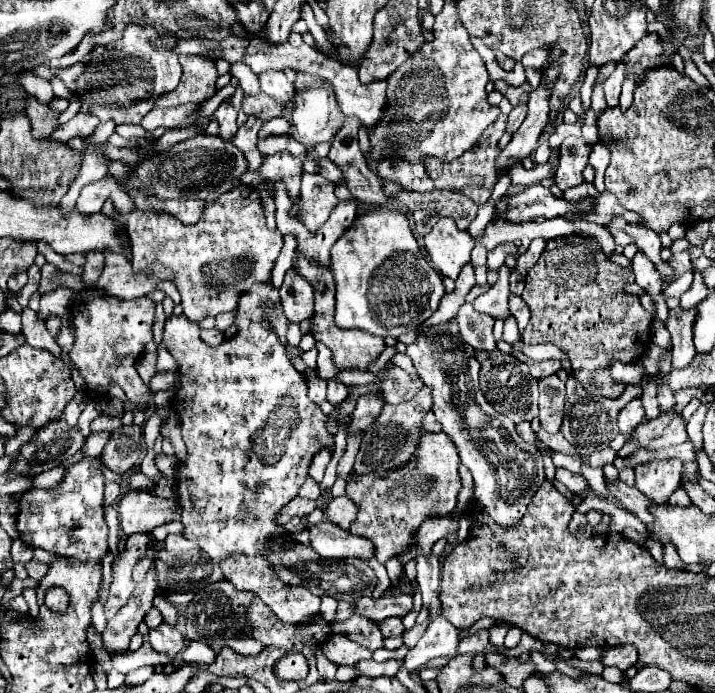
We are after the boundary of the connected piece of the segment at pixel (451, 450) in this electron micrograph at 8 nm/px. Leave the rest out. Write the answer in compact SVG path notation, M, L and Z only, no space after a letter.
M443 431L423 433L413 459L403 469L391 471L387 477L369 473L357 475L357 481L347 479L347 497L359 505L359 515L349 531L355 535L365 535L375 543L375 557L379 563L405 553L413 541L413 535L429 513L435 511L439 515L449 515L455 509L457 493L461 491L459 465L461 459L449 435Z

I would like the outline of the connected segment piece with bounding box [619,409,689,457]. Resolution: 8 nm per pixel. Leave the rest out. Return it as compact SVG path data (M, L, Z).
M671 409L671 413L661 413L659 417L651 419L649 423L637 427L637 437L633 441L627 441L623 445L623 449L619 451L621 457L629 455L631 451L637 451L639 447L645 449L663 449L663 455L667 453L667 449L685 443L687 431L685 431L685 421L679 413L675 413Z

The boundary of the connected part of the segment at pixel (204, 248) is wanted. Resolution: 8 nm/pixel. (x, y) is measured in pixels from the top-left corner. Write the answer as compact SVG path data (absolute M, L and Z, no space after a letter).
M237 185L235 189L209 201L203 209L201 219L193 225L185 225L179 219L175 219L173 215L163 213L163 211L159 213L157 211L149 211L149 213L133 211L133 213L123 215L115 211L111 199L105 201L103 213L117 219L123 225L123 229L127 231L129 243L131 243L131 255L133 255L131 257L133 269L145 271L145 269L151 269L151 265L161 263L175 271L177 289L181 293L181 305L189 321L201 321L205 317L215 317L225 311L235 311L239 305L241 293L247 293L257 283L271 281L271 269L283 247L283 235L279 231L271 231L265 223L259 191L247 185Z

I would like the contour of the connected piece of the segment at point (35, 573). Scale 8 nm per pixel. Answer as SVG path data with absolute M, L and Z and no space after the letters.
M29 561L29 563L25 563L25 567L27 567L27 571L29 571L29 577L33 577L33 579L43 579L45 575L47 575L47 571L49 571L49 565L45 565L45 563L37 563L37 561Z

